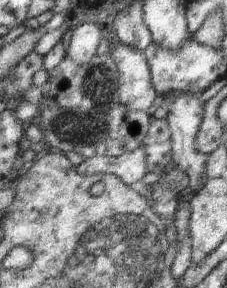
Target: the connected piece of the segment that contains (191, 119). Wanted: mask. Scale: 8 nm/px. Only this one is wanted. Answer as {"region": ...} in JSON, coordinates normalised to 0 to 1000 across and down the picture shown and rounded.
{"region":[[[793,323],[749,340],[731,417],[753,458],[753,545],[780,576],[819,597],[863,573],[903,573],[916,535],[863,521],[863,465],[890,424],[903,368],[877,326]]]}

